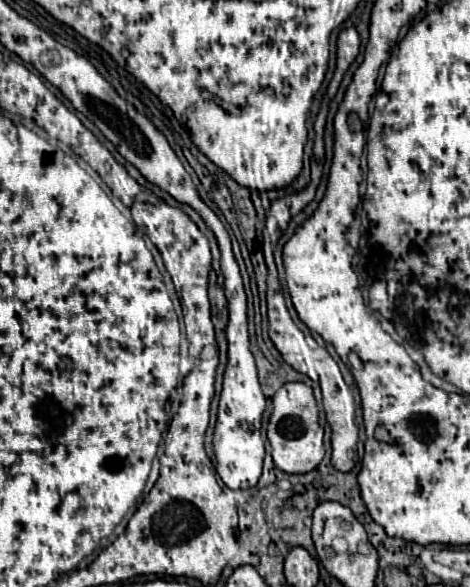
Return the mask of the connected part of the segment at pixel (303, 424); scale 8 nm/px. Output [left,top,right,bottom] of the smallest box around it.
[268,383,324,473]

